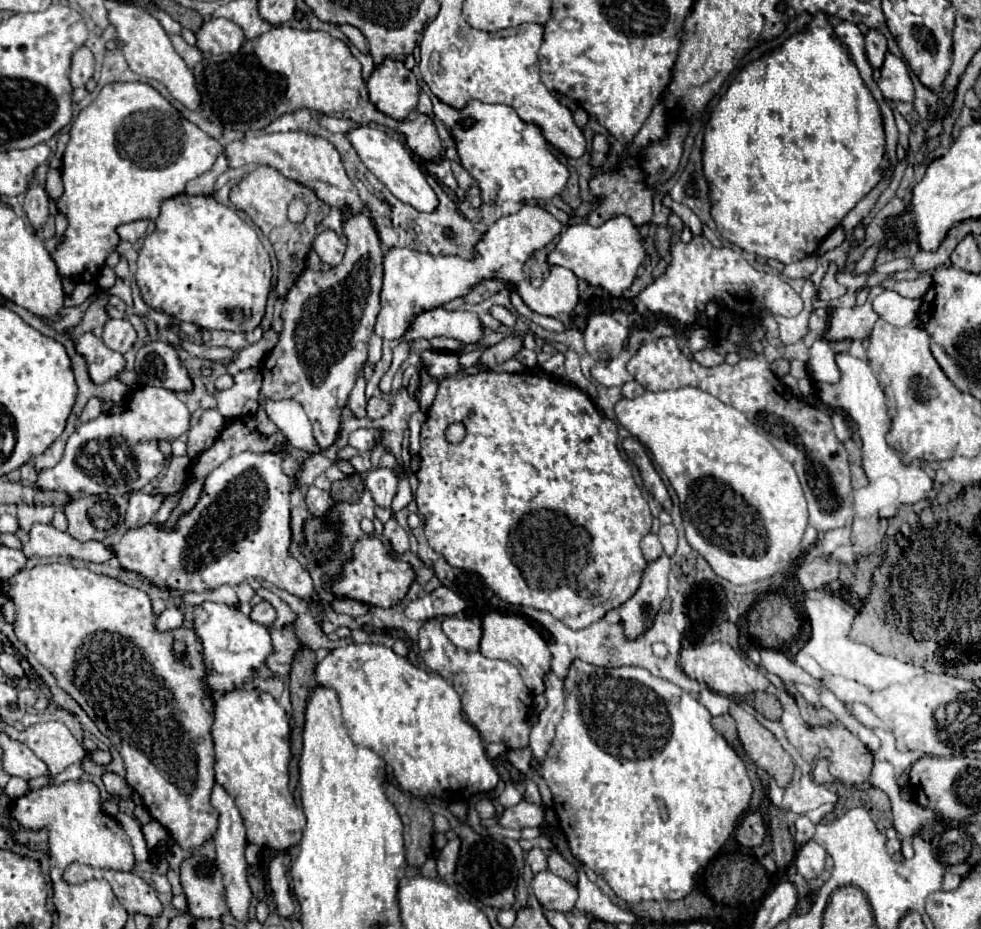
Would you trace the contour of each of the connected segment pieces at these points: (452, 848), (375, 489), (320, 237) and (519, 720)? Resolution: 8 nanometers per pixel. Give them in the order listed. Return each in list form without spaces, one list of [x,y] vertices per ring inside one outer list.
[[[453,838],[447,842],[447,846],[441,850],[439,858],[437,858],[437,872],[439,872],[439,878],[445,878],[449,874],[455,872],[455,866],[457,866],[457,858],[459,858],[459,846],[461,846],[461,840],[459,838]]]
[[[377,468],[377,470],[369,472],[365,486],[371,492],[373,500],[377,502],[377,506],[389,508],[395,492],[397,492],[397,482],[399,482],[399,474],[395,470]]]
[[[325,230],[317,234],[317,238],[313,240],[313,250],[319,254],[323,262],[327,262],[329,266],[337,266],[343,260],[345,244],[333,230]]]
[[[437,618],[427,620],[419,630],[419,654],[423,662],[445,680],[451,680],[463,702],[467,720],[479,730],[483,742],[503,742],[507,748],[525,748],[529,744],[529,708],[533,706],[533,694],[523,684],[517,668],[505,660],[489,660],[481,652],[467,652],[457,648],[441,630]]]

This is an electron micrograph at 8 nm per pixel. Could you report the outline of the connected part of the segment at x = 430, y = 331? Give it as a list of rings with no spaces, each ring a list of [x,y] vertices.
[[[433,308],[413,318],[411,328],[407,330],[407,340],[421,340],[421,338],[435,338],[447,336],[455,338],[463,344],[475,344],[483,338],[483,324],[477,314],[465,310],[445,310]]]

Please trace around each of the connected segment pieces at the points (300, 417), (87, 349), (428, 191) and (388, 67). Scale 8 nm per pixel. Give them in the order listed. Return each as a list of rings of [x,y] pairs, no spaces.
[[[267,400],[265,410],[269,418],[275,422],[275,426],[287,436],[287,440],[307,452],[321,452],[313,440],[311,422],[305,416],[305,410],[295,400]]]
[[[85,332],[77,340],[77,352],[85,356],[89,376],[95,384],[103,384],[117,376],[125,368],[125,358],[119,352],[113,352],[103,344],[101,338],[97,338],[93,332]]]
[[[361,126],[353,132],[349,132],[347,140],[359,154],[361,162],[375,174],[375,178],[379,178],[391,190],[391,194],[395,198],[399,198],[401,202],[413,206],[419,212],[427,212],[427,214],[437,208],[437,204],[439,204],[437,194],[429,186],[425,174],[421,172],[419,164],[413,160],[411,152],[407,152],[407,148],[399,140],[393,140],[385,132],[381,132],[377,128],[369,128],[369,126]]]
[[[385,60],[381,68],[373,70],[367,88],[375,108],[389,118],[405,120],[407,114],[417,108],[417,78],[401,62]]]

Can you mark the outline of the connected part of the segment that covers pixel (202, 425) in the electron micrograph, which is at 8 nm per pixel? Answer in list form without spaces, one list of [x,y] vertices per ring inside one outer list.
[[[209,408],[209,410],[203,412],[199,424],[189,430],[187,446],[189,446],[189,456],[191,458],[193,458],[193,454],[201,454],[201,452],[205,452],[207,448],[213,446],[213,442],[219,436],[221,420],[225,420],[225,418],[217,412],[217,408]]]

